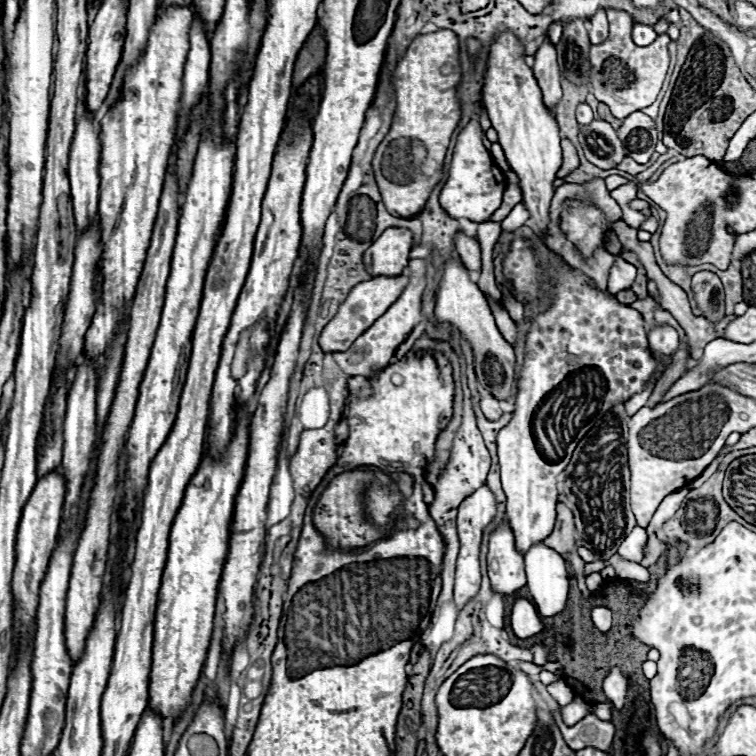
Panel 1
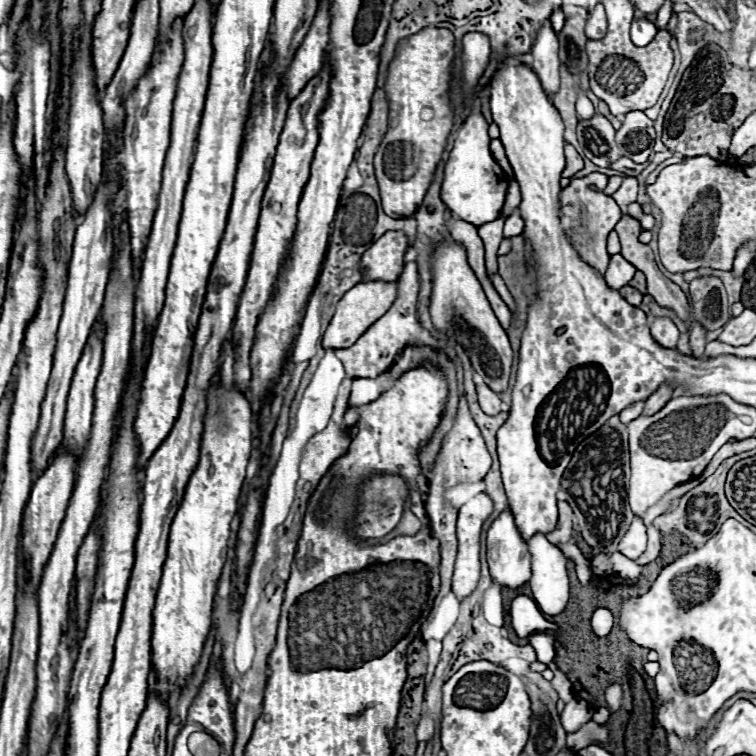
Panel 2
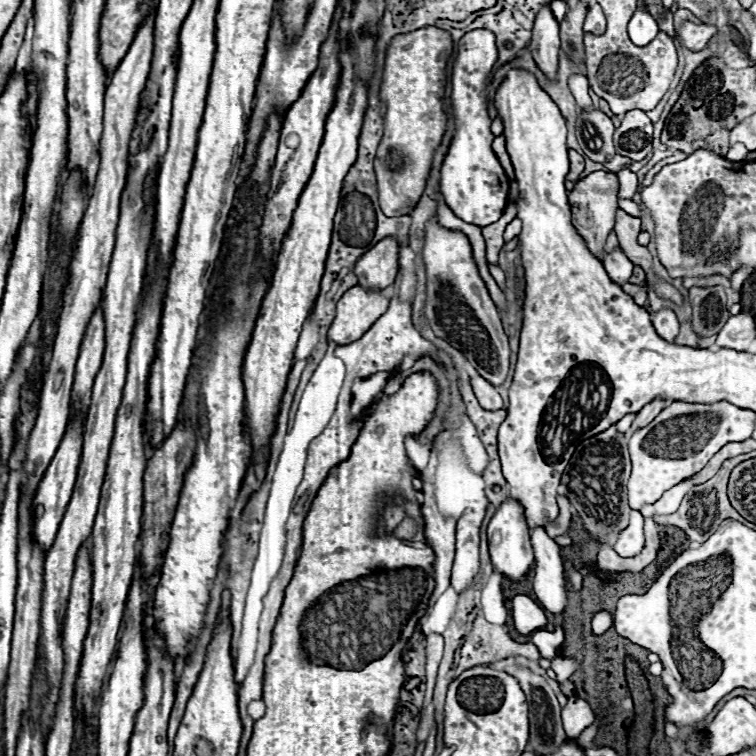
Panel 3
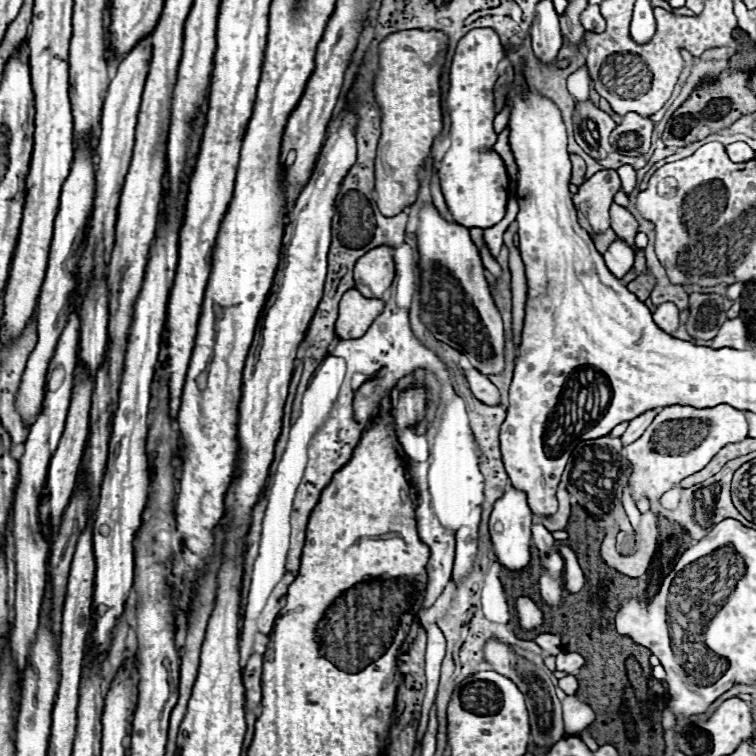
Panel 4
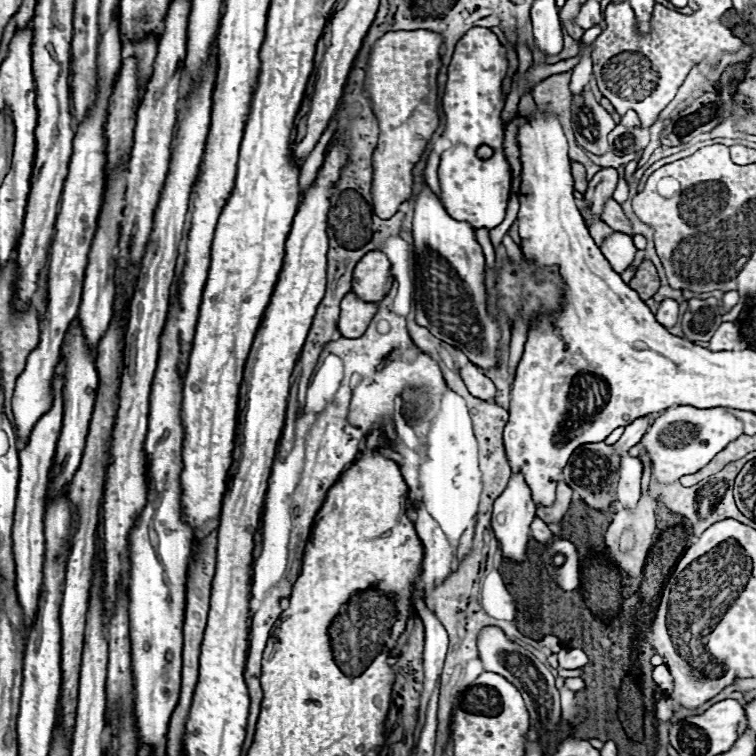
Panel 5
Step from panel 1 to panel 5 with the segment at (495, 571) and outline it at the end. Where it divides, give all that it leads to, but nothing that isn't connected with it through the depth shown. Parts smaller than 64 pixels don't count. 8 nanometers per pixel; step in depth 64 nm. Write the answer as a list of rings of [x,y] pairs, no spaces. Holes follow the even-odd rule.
[[[514,472],[506,490],[494,502],[494,512],[492,512],[492,528],[500,542],[502,554],[506,558],[516,560],[516,562],[522,562],[526,558],[526,542],[528,542],[528,532],[530,532],[530,524],[532,524],[534,516],[536,516],[536,504],[532,500],[532,492],[530,492],[522,472]]]

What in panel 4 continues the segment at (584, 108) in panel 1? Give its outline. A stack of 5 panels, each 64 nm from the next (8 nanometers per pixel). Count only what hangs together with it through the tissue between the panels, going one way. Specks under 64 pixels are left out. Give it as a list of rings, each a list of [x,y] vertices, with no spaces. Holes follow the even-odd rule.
[[[586,64],[580,66],[574,74],[568,76],[568,90],[576,100],[588,100],[588,90],[590,90],[590,74]]]

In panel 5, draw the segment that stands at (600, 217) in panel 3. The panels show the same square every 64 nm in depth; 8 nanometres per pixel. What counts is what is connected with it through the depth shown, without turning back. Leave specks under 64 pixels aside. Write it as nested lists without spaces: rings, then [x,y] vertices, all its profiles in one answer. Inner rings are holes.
[[[602,168],[600,172],[596,172],[596,176],[588,182],[588,190],[584,194],[584,204],[588,206],[588,210],[584,212],[586,220],[600,220],[600,212],[604,202],[612,196],[614,188],[618,184],[618,172],[616,168]]]

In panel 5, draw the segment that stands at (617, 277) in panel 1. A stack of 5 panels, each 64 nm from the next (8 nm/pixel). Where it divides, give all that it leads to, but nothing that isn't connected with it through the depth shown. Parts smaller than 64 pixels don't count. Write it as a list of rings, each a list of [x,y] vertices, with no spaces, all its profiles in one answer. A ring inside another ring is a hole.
[[[612,232],[608,238],[604,238],[600,250],[618,274],[630,266],[636,252],[632,244],[632,236],[626,236],[622,232]]]

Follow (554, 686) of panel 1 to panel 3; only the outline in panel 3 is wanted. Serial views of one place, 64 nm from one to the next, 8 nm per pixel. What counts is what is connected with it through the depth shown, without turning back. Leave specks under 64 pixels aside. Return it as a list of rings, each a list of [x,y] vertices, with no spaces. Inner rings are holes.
[[[556,656],[552,660],[552,670],[556,672],[556,681],[559,684],[564,684],[566,680],[570,680],[570,676],[578,670],[580,662],[576,662],[574,658],[562,658],[562,656]]]

